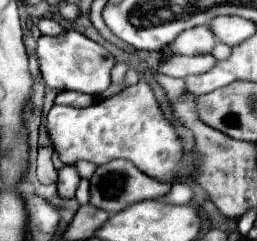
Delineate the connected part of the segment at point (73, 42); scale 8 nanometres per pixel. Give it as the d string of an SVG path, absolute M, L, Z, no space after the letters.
M64 31L56 37L42 35L38 39L36 57L40 63L40 73L44 83L56 91L80 91L88 95L100 95L110 87L110 69L114 67L114 57L92 39L80 35L78 31Z

